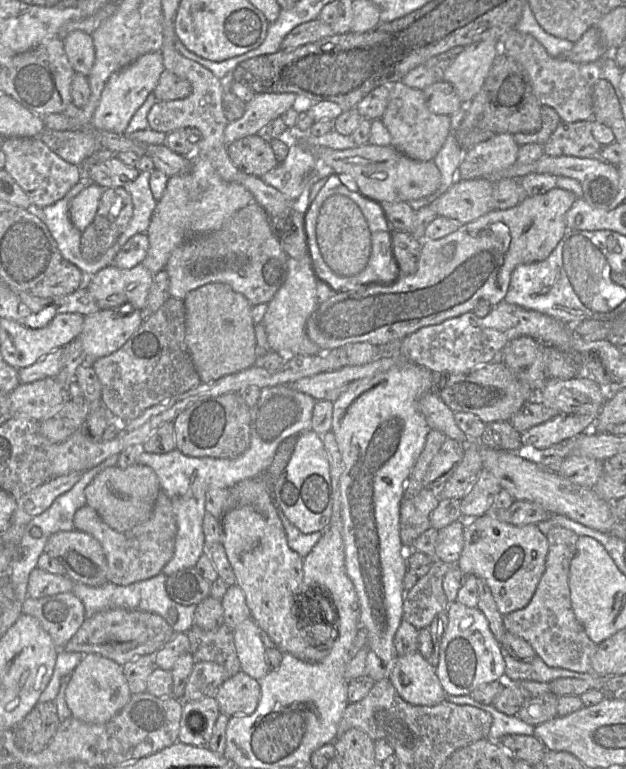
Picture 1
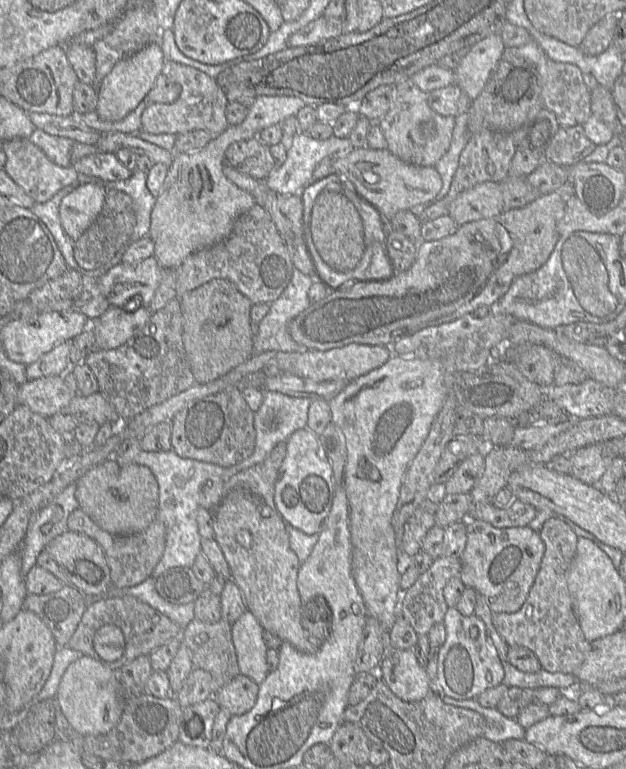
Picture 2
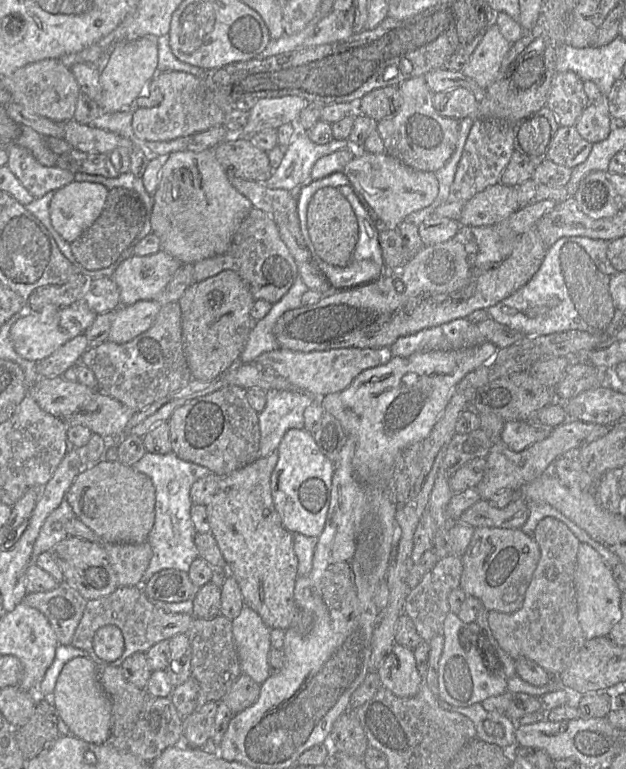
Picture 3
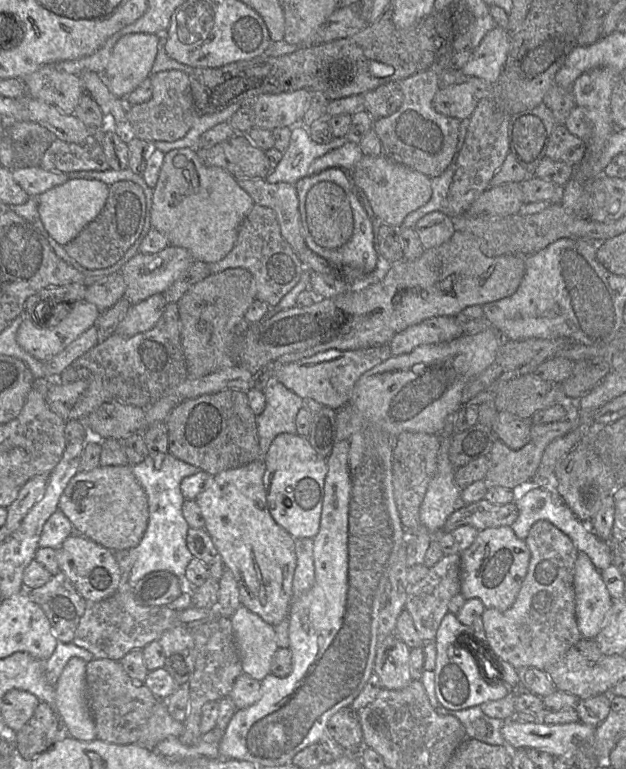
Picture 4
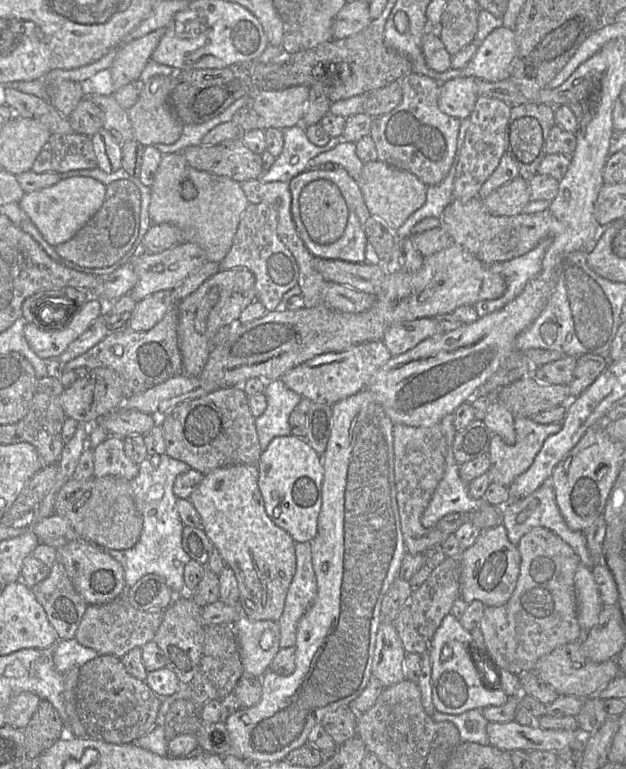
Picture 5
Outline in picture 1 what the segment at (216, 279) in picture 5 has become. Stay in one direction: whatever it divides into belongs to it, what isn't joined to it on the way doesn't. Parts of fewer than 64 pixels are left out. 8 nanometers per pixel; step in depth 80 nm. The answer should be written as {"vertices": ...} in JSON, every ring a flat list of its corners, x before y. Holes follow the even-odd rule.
{"vertices":[[215,282,190,291,183,299,185,343,202,383,209,383,256,365,258,357,251,303,229,285]]}

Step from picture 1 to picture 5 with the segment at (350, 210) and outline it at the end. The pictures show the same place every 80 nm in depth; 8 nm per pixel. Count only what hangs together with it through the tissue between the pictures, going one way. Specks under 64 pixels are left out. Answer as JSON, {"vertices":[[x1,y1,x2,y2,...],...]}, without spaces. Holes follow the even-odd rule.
{"vertices":[[317,179,307,184,301,191,299,208,302,222,314,242,331,244,343,235,349,210,332,181]]}

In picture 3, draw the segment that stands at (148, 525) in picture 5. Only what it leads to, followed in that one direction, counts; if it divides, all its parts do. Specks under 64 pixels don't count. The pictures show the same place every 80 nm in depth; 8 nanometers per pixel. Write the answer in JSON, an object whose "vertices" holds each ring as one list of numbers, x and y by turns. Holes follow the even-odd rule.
{"vertices":[[172,451,168,454,146,452,133,468,149,476,156,491,155,522,146,540,151,545,153,556,142,583,164,569,189,571,192,562,199,557,194,542,197,531,191,519,193,502,190,489,197,480,212,472,203,466,180,459]]}

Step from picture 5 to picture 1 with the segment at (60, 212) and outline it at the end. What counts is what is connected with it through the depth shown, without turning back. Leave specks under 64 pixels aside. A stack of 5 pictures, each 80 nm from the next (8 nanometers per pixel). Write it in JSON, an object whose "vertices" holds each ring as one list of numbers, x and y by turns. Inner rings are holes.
{"vertices":[[95,183,79,192,69,203,69,217,81,232,92,222,96,214,103,188]]}

